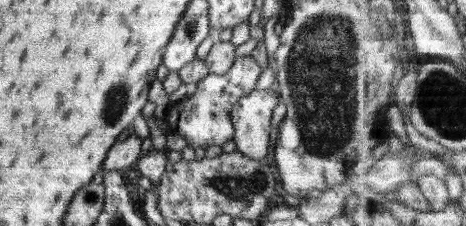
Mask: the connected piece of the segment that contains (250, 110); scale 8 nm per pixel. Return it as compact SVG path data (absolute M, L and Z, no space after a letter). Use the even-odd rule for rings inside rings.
M255 88L239 98L230 113L238 152L255 161L265 161L271 145L271 115L280 103L281 98L271 88Z

